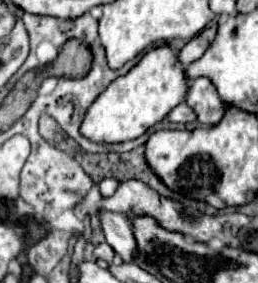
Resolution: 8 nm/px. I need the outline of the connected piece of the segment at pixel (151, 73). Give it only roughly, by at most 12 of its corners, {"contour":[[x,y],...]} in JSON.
{"contour":[[155,47],[83,115],[95,143],[141,137],[187,95],[173,47]]}

